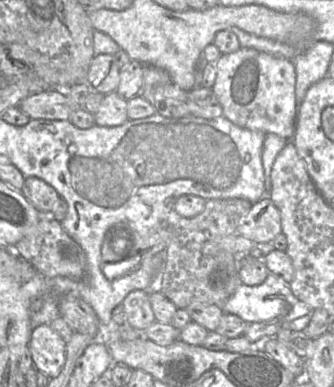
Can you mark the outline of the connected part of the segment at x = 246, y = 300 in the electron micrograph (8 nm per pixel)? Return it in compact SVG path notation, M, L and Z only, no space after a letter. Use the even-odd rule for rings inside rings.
M269 271L266 280L260 285L240 284L224 304L222 311L237 315L247 323L278 321L283 326L288 326L293 320L309 315L312 308L295 297L289 285Z

